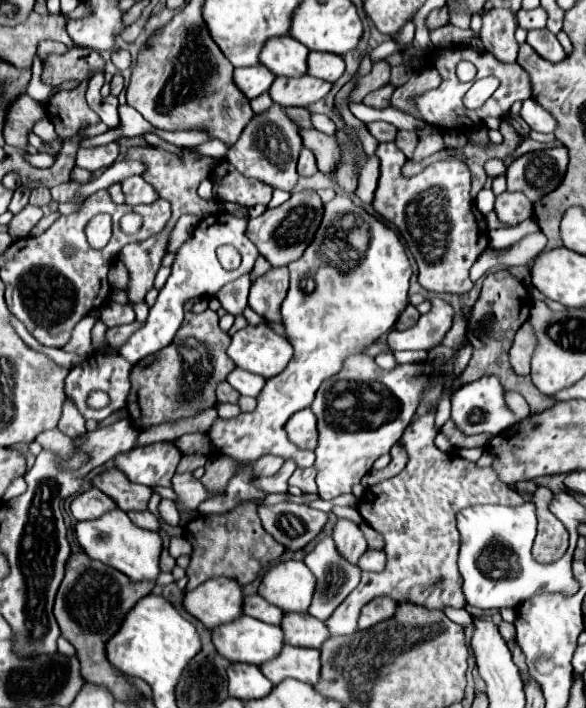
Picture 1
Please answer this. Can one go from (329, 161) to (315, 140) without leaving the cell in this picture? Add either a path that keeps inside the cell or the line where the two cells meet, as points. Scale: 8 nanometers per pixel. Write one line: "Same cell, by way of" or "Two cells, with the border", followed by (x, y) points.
Same cell, by way of (323, 150)

